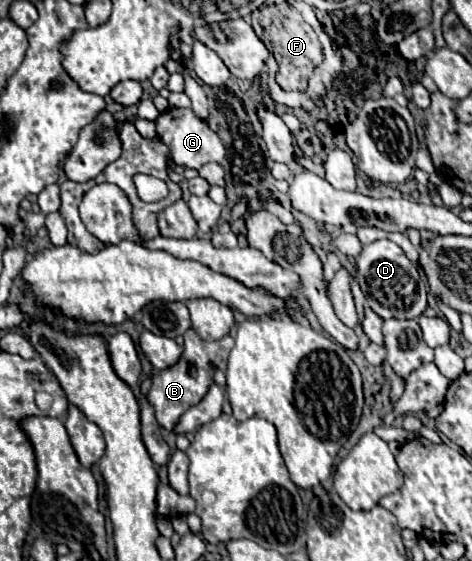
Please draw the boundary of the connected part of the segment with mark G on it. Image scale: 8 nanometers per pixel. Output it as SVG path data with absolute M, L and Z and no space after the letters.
M171 107L163 113L159 113L155 125L157 125L157 135L169 145L173 161L177 165L185 165L187 169L201 169L205 163L223 163L225 145L209 129L209 125L205 125L199 117L195 117L195 113L191 109Z

